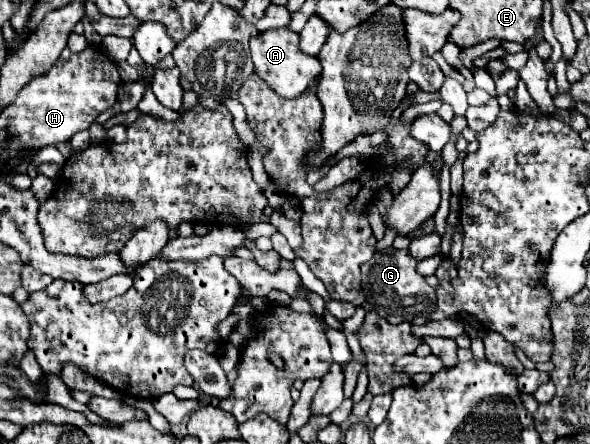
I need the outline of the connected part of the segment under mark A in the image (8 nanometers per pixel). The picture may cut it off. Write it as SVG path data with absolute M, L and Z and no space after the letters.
M278 27L278 29L268 29L264 33L258 33L250 41L250 55L254 61L254 69L264 81L282 97L294 99L298 97L304 89L310 87L310 83L320 75L320 61L312 55L300 53L300 35L292 33L288 27Z

